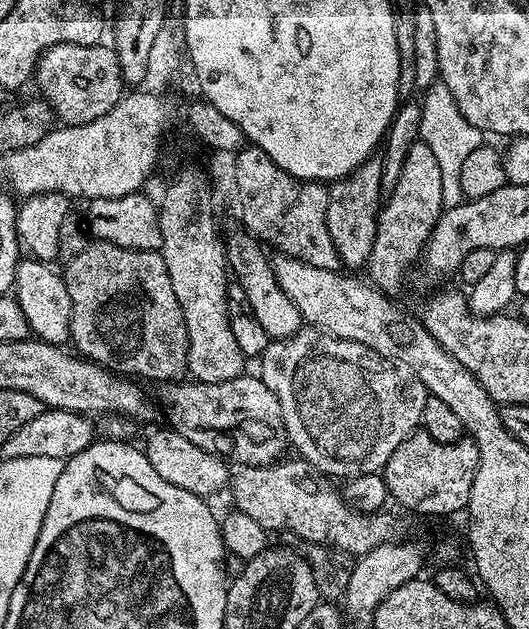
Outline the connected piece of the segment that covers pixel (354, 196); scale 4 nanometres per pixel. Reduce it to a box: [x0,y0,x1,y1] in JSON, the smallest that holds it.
[326,155,382,271]

